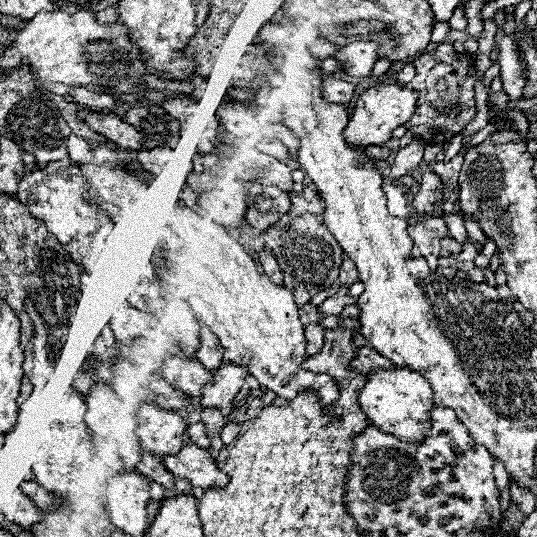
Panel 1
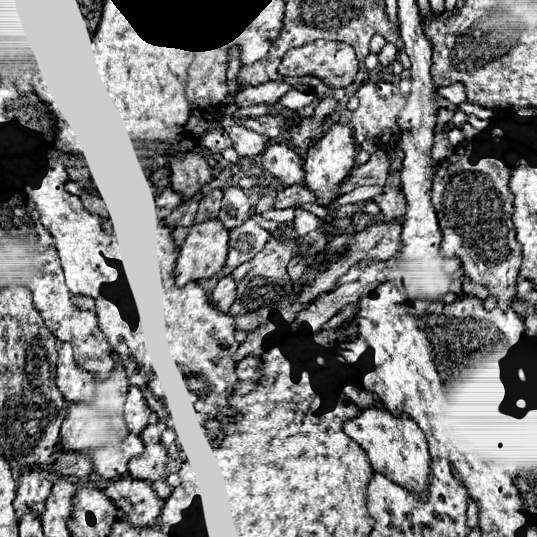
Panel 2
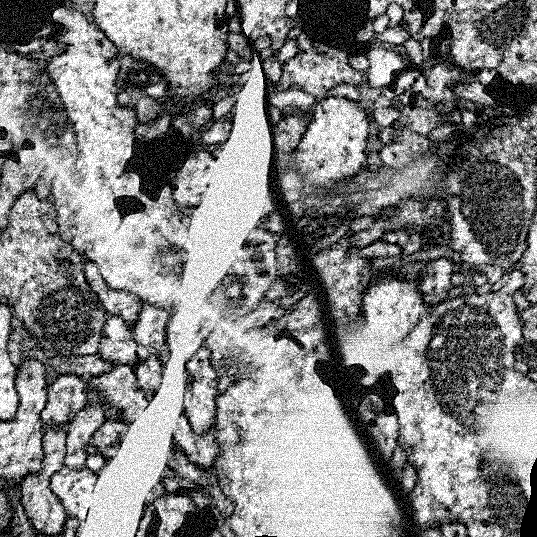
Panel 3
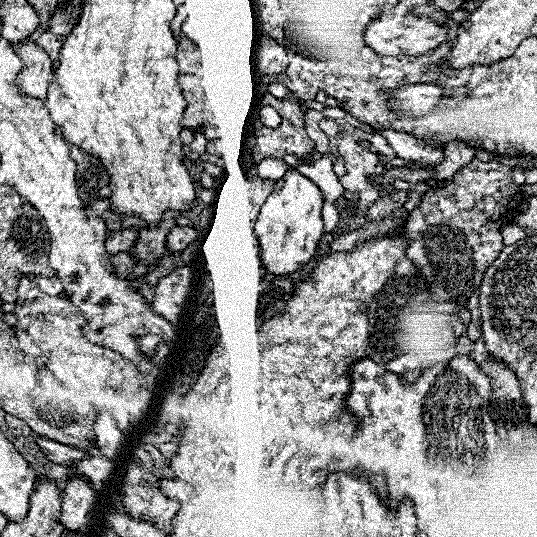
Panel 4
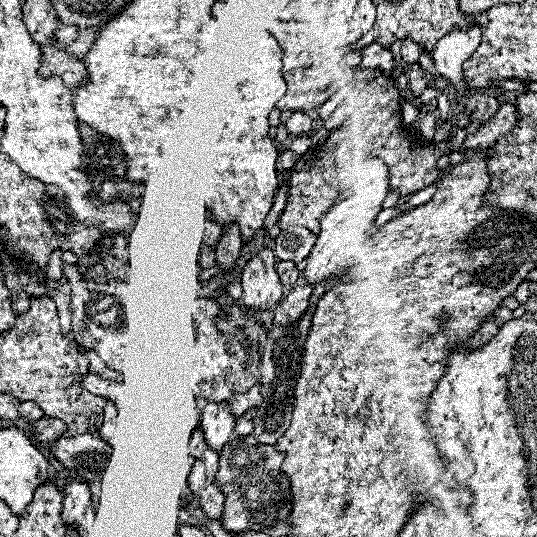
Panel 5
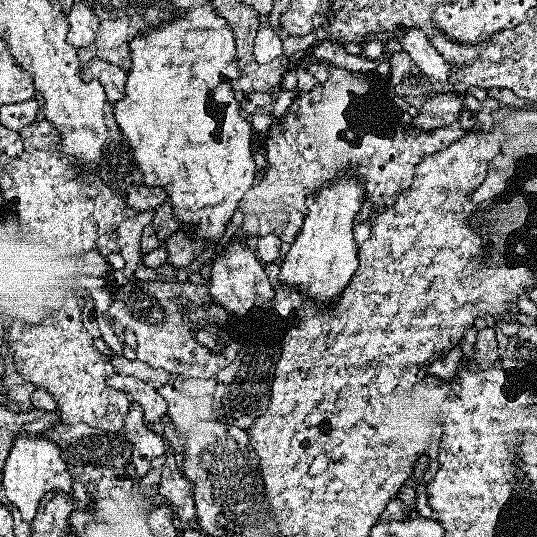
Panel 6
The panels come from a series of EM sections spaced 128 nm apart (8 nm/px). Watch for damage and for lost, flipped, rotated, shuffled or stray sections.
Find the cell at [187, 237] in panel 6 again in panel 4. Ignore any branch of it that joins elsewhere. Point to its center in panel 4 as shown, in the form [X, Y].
[151, 246]

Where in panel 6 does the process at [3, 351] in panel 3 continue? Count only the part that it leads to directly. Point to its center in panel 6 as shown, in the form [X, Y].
[35, 466]

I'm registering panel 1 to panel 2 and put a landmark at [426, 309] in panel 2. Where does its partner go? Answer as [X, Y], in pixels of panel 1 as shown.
[454, 291]

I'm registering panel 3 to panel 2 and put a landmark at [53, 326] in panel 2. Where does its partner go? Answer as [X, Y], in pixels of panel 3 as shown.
[74, 223]

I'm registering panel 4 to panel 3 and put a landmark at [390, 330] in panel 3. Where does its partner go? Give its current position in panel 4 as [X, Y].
[365, 391]

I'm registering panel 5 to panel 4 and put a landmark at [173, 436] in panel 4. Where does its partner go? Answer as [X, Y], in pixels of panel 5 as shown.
[269, 419]

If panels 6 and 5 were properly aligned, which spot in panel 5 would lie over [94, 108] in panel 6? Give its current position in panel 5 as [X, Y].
[61, 113]

